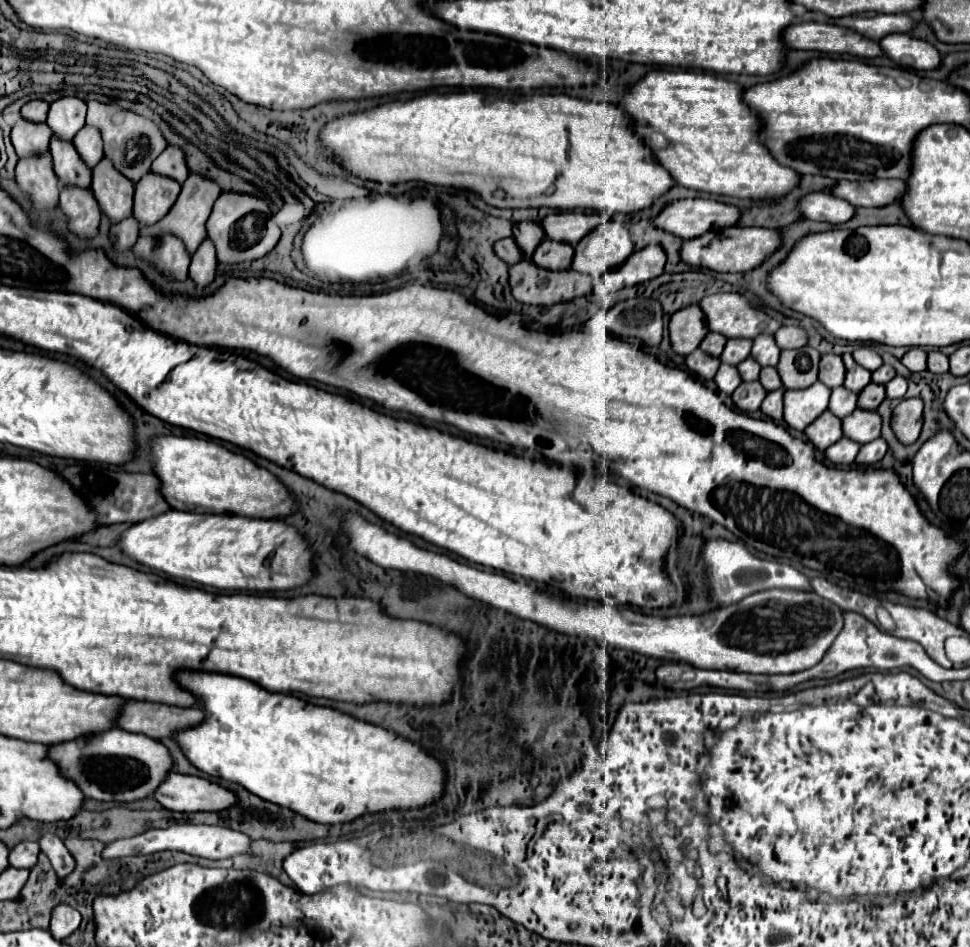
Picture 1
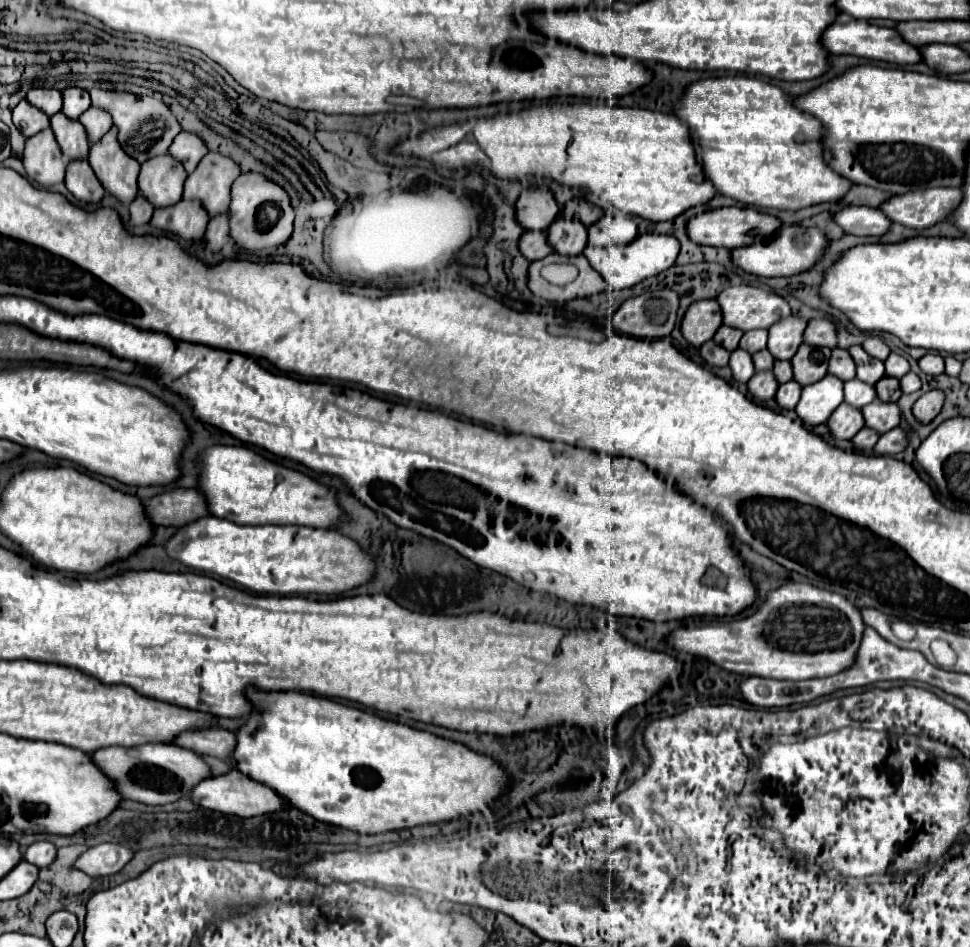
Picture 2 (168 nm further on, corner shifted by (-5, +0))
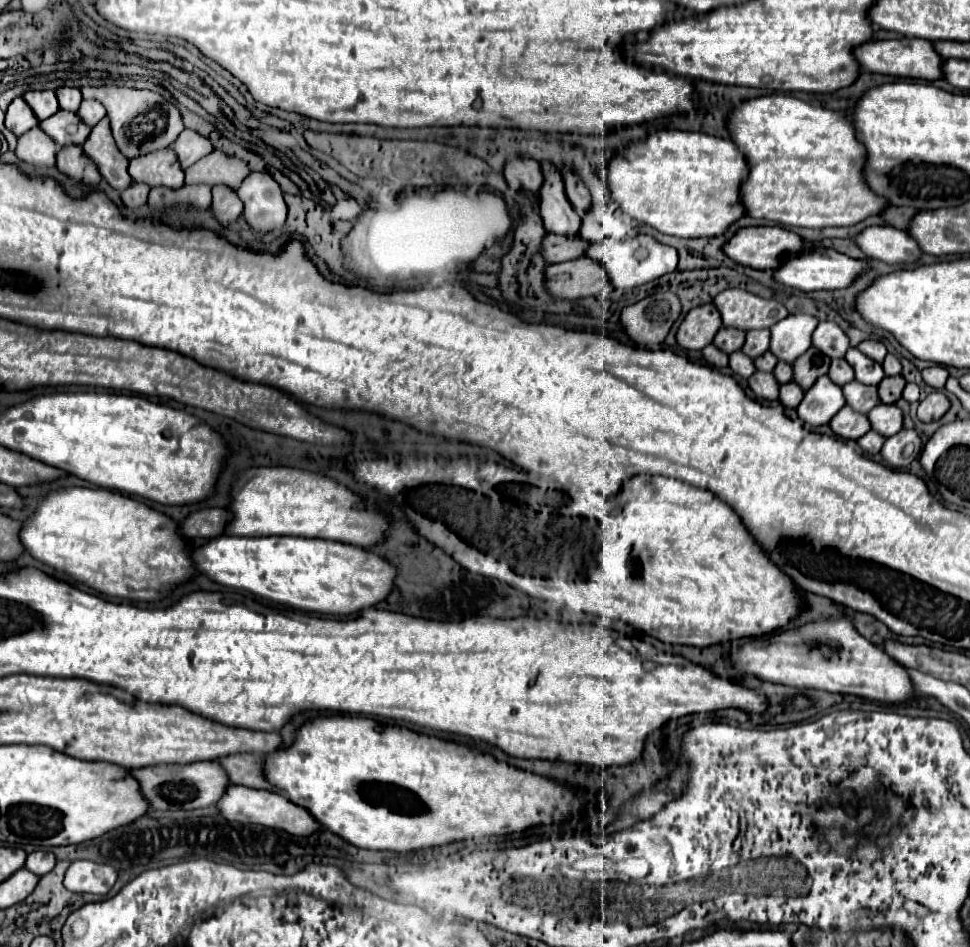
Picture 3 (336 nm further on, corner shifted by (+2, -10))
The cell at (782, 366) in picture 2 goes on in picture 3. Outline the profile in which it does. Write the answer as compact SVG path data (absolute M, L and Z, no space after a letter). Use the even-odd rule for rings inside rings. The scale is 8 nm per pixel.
M779 362L779 364L775 366L773 374L775 374L775 378L777 378L781 384L785 384L785 382L793 380L793 366L791 366L789 362Z

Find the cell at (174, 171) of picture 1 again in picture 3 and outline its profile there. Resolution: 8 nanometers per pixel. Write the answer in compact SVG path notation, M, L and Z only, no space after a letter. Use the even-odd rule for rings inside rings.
M183 130L177 138L177 142L173 144L173 150L179 156L181 168L189 168L191 164L195 164L197 160L201 160L203 156L207 156L209 152L213 152L213 144L209 138L197 134L195 130Z

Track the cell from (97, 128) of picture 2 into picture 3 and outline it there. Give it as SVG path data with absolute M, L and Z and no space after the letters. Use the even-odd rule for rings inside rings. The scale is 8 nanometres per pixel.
M83 100L77 114L83 118L83 122L87 122L89 126L95 126L105 116L105 108L97 100Z

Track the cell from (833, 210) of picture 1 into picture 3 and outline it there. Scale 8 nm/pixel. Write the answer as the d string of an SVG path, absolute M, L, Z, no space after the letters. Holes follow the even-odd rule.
M871 226L855 236L859 248L873 260L887 264L911 264L923 254L913 236L893 226Z

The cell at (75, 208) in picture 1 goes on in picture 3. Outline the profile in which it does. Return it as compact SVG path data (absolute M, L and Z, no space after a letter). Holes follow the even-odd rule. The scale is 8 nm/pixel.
M63 146L57 152L57 168L63 174L69 174L71 178L81 180L85 184L97 184L101 180L97 166L89 156L85 156L81 146Z

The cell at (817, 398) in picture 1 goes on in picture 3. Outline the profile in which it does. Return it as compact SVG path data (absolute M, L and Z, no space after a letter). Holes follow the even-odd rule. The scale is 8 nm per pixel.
M821 376L807 392L801 404L797 406L797 414L803 422L811 426L829 424L829 420L845 406L845 396L841 386L837 386L829 376Z

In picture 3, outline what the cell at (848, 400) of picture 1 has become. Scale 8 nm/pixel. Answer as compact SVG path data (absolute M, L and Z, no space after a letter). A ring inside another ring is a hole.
M857 380L847 382L843 386L843 392L845 392L847 404L853 406L853 410L863 412L863 414L867 414L871 408L875 408L881 402L881 398L877 394L877 386L867 386Z

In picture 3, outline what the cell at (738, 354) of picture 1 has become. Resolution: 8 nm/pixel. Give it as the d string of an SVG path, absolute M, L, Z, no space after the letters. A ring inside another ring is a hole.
M767 328L765 330L749 330L745 346L741 350L745 354L749 354L751 358L757 358L769 350L769 342L771 342L771 334Z

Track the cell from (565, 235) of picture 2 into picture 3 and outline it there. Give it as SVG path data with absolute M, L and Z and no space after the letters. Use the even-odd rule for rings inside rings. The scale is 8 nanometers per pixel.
M541 162L543 184L541 184L541 218L547 232L555 234L577 234L581 218L575 214L573 206L567 202L563 192L561 172L551 162Z

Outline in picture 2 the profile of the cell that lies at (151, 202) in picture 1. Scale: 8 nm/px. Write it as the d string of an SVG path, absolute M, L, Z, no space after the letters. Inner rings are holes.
M164 154L142 164L138 188L154 208L166 208L182 200L182 186L186 176L188 174L184 168L176 164L176 160L172 160L168 154Z

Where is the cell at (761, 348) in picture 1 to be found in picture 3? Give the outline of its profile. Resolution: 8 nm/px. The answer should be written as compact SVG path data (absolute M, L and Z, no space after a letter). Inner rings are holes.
M789 314L771 326L771 352L779 360L793 362L811 346L811 334L819 320L811 314Z

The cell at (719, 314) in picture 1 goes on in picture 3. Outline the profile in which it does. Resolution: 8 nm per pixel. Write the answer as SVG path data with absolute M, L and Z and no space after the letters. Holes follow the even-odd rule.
M727 288L719 292L713 302L721 312L723 326L741 330L771 328L789 314L779 300L767 300L741 288Z

